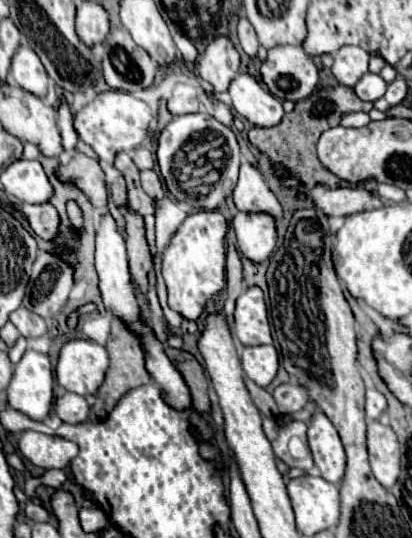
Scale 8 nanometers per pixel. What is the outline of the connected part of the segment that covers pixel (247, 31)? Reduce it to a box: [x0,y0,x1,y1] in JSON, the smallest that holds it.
[237,18,259,58]

